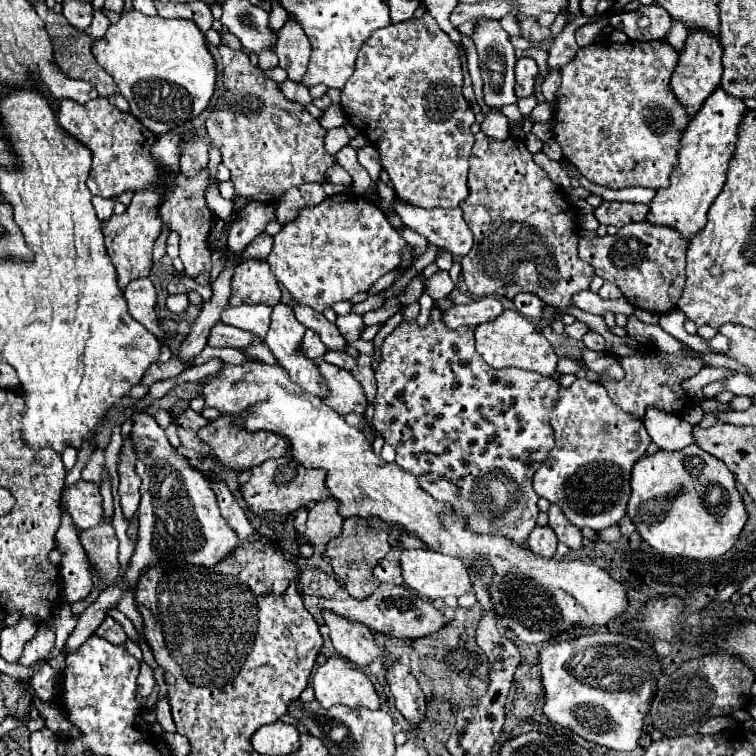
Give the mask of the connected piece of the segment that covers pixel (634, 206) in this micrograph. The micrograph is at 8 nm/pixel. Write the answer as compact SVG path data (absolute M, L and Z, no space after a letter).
M602 203L596 211L594 211L596 219L602 225L616 225L616 227L624 227L628 223L642 223L646 221L648 215L648 205L642 203Z

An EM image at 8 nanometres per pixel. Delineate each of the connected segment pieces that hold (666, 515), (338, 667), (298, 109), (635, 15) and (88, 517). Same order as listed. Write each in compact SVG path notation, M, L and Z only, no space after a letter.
M688 445L680 451L656 451L636 461L632 469L632 495L628 501L628 517L636 525L636 531L648 545L660 553L678 555L686 559L714 559L724 555L738 539L742 527L748 521L742 495L736 489L736 479L730 469L698 445Z
M330 657L322 663L312 677L312 687L326 709L336 703L366 709L380 707L380 697L366 673L342 657Z
M226 45L218 47L224 69L224 93L214 105L210 117L206 119L206 131L214 145L222 147L222 163L232 173L232 183L236 187L236 197L246 197L250 201L266 201L280 199L280 195L292 187L302 183L324 183L324 173L330 165L334 165L334 157L324 151L324 129L318 119L314 119L300 103L288 101L278 83L264 77L262 71L250 65L246 53L238 49L230 49Z
M640 5L636 11L612 15L610 25L624 31L632 41L658 41L670 29L672 19L660 5Z
M80 479L62 491L60 509L66 509L78 531L96 527L102 521L102 497L94 483Z

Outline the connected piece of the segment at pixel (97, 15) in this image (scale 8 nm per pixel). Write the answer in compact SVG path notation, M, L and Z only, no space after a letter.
M94 9L94 21L92 21L92 25L90 25L90 33L92 33L92 37L94 37L94 39L104 37L108 25L110 25L110 21L106 19L106 15L104 15L102 11L96 11L96 9Z

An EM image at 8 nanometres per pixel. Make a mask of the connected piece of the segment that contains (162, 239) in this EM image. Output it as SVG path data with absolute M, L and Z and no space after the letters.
M164 227L162 233L160 233L160 237L158 237L156 243L154 243L154 257L152 257L154 263L160 261L160 259L166 255L166 237L168 237L168 233L170 233L170 231Z

